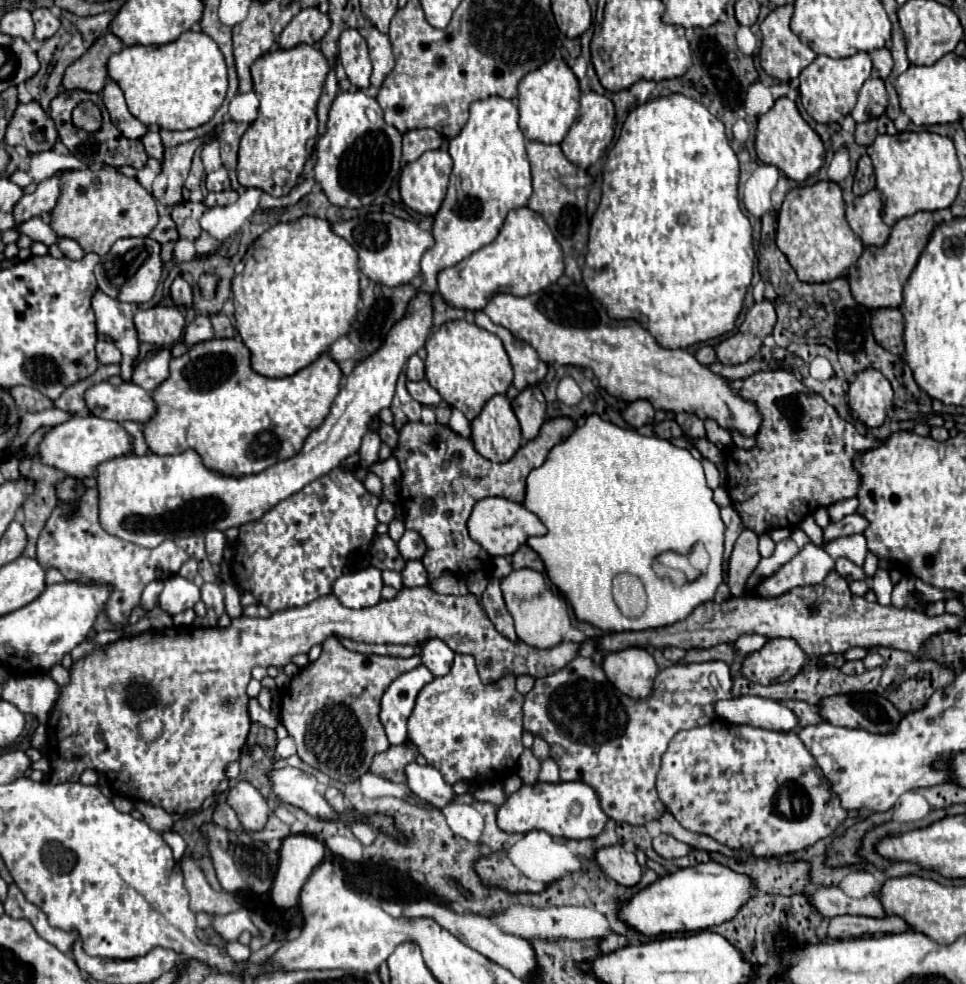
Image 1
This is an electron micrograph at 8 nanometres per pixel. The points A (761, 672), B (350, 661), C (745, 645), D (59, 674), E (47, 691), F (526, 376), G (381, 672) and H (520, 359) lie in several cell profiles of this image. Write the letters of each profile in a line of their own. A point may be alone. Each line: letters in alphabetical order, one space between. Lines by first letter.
A
B G
C
D
E
F H

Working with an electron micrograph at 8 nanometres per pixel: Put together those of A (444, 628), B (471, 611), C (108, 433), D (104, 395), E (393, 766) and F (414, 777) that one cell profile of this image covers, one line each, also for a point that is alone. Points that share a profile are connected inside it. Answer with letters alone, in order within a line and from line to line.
A B
C
D
E
F

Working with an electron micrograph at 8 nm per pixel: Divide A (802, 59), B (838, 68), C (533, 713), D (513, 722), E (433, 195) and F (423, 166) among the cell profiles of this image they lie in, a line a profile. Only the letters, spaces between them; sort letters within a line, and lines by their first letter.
A
B
C
D
E F

